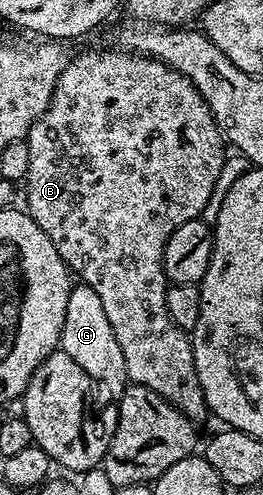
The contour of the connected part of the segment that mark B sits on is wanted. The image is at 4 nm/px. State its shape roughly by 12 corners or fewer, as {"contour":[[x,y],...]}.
{"contour":[[125,49],[67,62],[25,210],[96,289],[126,377],[207,414],[164,249],[228,156]]}

